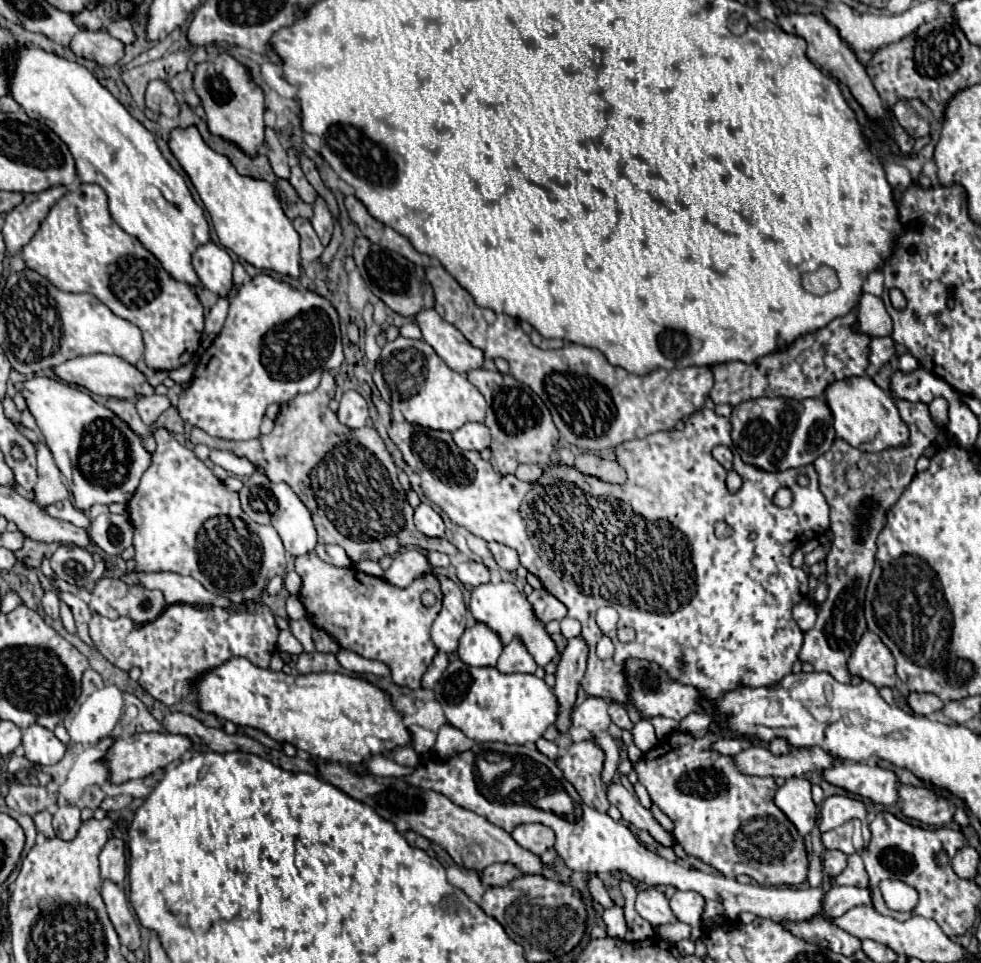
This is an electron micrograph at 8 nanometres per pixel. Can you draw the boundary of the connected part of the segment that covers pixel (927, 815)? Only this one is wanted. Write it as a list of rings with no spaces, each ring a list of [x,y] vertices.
[[[899,785],[899,811],[903,817],[919,821],[931,827],[947,827],[953,819],[955,807],[949,799],[937,797],[933,791],[925,787],[911,787]]]

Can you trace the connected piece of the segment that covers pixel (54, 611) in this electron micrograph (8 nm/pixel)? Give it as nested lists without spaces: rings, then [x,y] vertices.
[[[45,593],[43,599],[41,599],[41,605],[43,605],[43,611],[53,617],[53,619],[59,619],[59,599],[55,593]]]

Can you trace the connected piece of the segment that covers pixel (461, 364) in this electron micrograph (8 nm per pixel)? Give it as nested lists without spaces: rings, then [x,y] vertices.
[[[435,309],[419,311],[419,315],[415,315],[415,323],[419,325],[425,341],[457,373],[465,373],[483,365],[483,351],[473,347]]]

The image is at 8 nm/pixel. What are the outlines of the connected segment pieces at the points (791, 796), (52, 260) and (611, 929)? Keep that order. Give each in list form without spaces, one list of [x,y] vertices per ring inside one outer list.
[[[791,777],[775,793],[775,805],[787,815],[787,819],[797,827],[799,835],[811,833],[817,817],[817,807],[811,799],[811,785],[803,777]]]
[[[83,183],[77,191],[67,191],[41,221],[39,231],[21,249],[27,269],[47,277],[57,289],[69,293],[89,293],[107,305],[117,317],[131,321],[143,333],[145,363],[155,371],[171,371],[189,363],[199,349],[203,333],[203,305],[187,283],[173,279],[159,259],[147,251],[139,239],[125,233],[111,217],[107,207],[107,195],[99,185]]]
[[[613,905],[613,907],[605,909],[603,911],[603,923],[605,923],[605,929],[607,929],[609,937],[619,937],[619,939],[625,937],[627,925],[625,925],[625,915],[623,915],[621,907]]]

